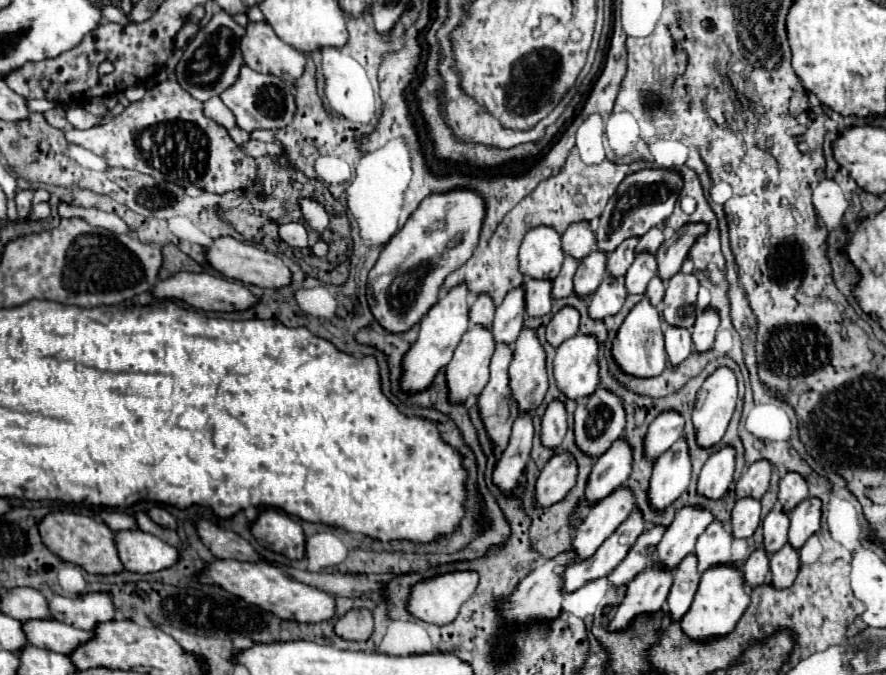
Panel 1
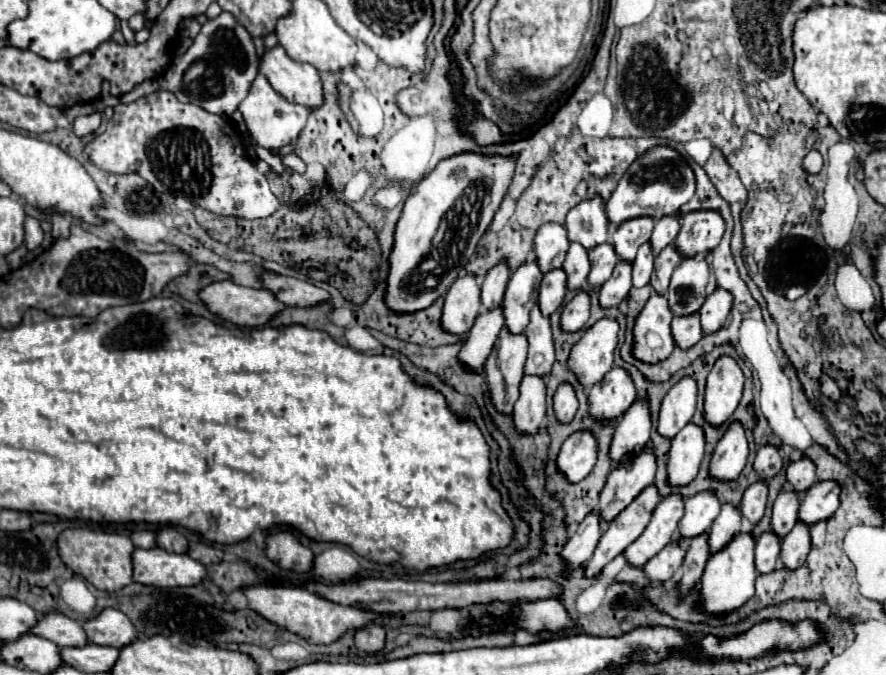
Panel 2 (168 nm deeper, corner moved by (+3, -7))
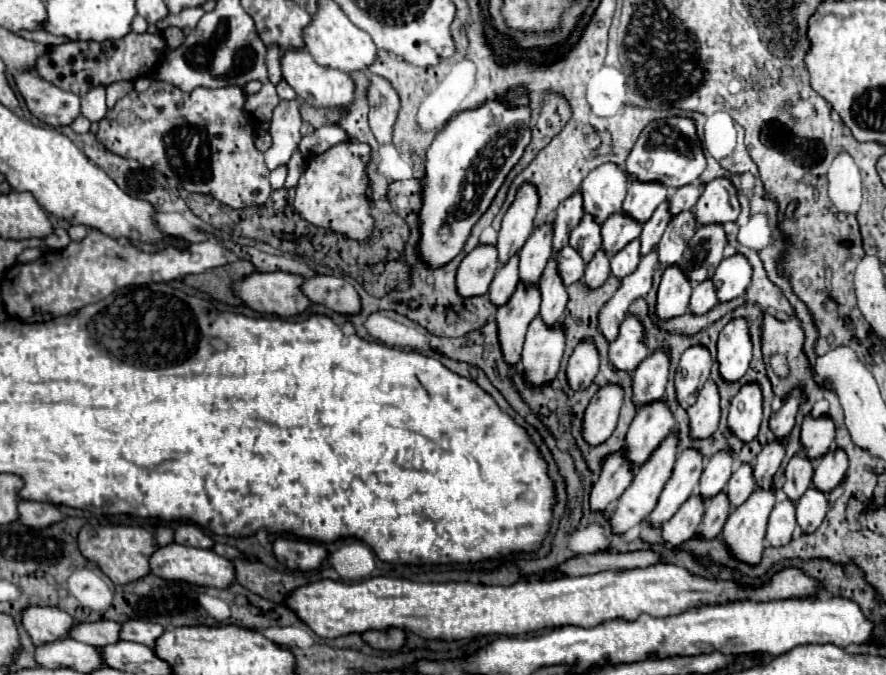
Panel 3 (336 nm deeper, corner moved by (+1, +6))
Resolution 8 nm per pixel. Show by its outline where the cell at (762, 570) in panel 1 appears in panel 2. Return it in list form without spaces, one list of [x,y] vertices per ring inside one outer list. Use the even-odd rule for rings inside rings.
[[[766,531],[756,539],[756,569],[758,573],[770,573],[776,569],[780,557],[782,539],[774,531]]]

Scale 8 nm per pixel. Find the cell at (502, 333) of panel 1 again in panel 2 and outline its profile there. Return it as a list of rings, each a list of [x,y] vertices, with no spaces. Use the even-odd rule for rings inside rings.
[[[536,261],[520,265],[508,281],[506,293],[504,293],[504,317],[506,317],[506,327],[512,333],[522,333],[528,325],[528,317],[532,307],[536,305],[536,293],[540,291],[540,281],[542,281],[540,267]]]

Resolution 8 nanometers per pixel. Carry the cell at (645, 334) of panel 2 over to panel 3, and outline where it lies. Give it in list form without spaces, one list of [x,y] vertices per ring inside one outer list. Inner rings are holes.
[[[670,266],[662,274],[662,282],[658,286],[656,296],[656,316],[660,320],[670,320],[686,314],[688,302],[690,302],[692,284],[682,276],[682,270],[678,266]]]

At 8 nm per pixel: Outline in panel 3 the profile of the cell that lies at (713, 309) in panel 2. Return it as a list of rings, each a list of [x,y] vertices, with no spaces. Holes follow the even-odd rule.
[[[734,254],[722,260],[712,276],[718,302],[730,302],[736,296],[744,294],[746,286],[750,284],[750,276],[752,276],[752,268],[742,254]]]

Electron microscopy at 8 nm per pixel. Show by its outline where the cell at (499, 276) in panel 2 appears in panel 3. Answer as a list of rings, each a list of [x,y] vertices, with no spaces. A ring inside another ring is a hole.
[[[524,184],[516,194],[514,204],[508,208],[502,220],[502,228],[498,232],[496,250],[500,266],[504,266],[510,260],[510,256],[518,254],[528,236],[532,234],[532,220],[536,216],[536,208],[538,208],[536,188]]]

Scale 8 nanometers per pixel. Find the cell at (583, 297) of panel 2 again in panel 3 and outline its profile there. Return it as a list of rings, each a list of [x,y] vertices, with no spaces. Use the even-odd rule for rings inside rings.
[[[598,250],[596,252],[596,256],[592,258],[592,262],[586,266],[586,272],[584,272],[584,284],[588,286],[588,288],[592,288],[592,290],[596,290],[596,288],[600,288],[604,282],[606,282],[606,278],[610,276],[610,262],[608,262],[608,256],[602,252],[602,250]]]

